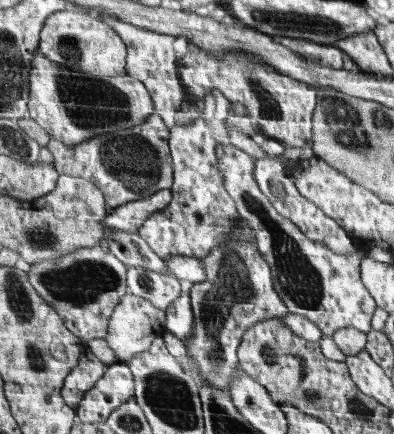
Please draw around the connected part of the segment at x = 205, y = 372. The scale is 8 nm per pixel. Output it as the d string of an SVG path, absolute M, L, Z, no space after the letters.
M239 224L232 233L232 241L212 249L207 257L174 256L166 260L168 268L179 280L195 284L191 288L192 308L196 314L196 330L186 337L188 354L196 360L200 376L214 388L230 392L232 378L240 372L239 348L248 329L263 320L283 318L290 314L288 305L276 291L272 267L258 250L250 226Z

